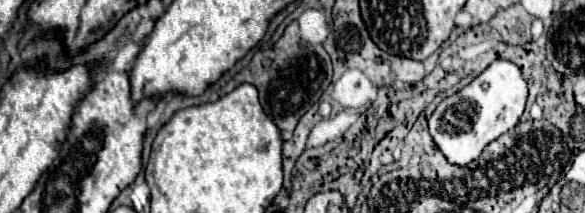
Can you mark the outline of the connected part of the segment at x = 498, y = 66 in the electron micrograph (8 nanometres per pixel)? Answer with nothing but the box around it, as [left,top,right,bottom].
[429,59,527,165]

